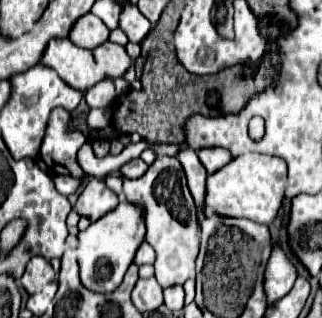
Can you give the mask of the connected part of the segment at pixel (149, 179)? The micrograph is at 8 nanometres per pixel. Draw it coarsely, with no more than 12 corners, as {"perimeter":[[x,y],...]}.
{"perimeter":[[181,163],[123,177],[161,287],[195,277],[199,219]]}

